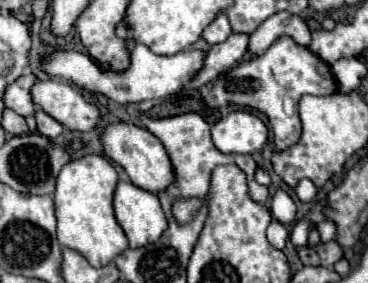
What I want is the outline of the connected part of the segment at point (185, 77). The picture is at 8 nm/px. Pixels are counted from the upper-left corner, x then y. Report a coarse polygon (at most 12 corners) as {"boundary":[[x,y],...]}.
{"boundary":[[203,50],[131,52],[129,68],[105,70],[87,54],[43,56],[49,76],[119,104],[179,92]]}

